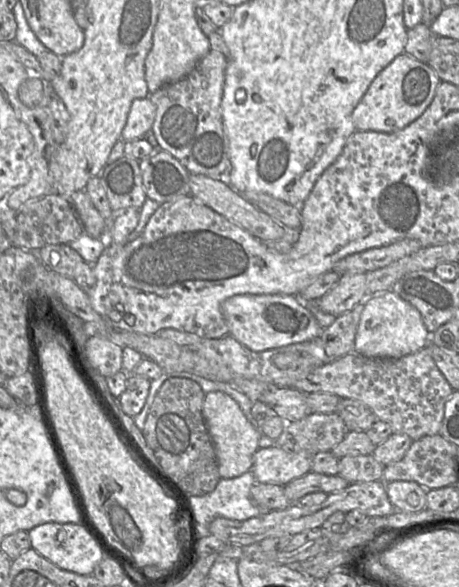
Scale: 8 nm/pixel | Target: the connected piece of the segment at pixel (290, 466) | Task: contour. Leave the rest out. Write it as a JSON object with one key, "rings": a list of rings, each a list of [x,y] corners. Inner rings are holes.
{"rings":[[[276,445],[259,448],[251,471],[256,483],[285,486],[311,471],[313,455],[306,450],[287,452]]]}

